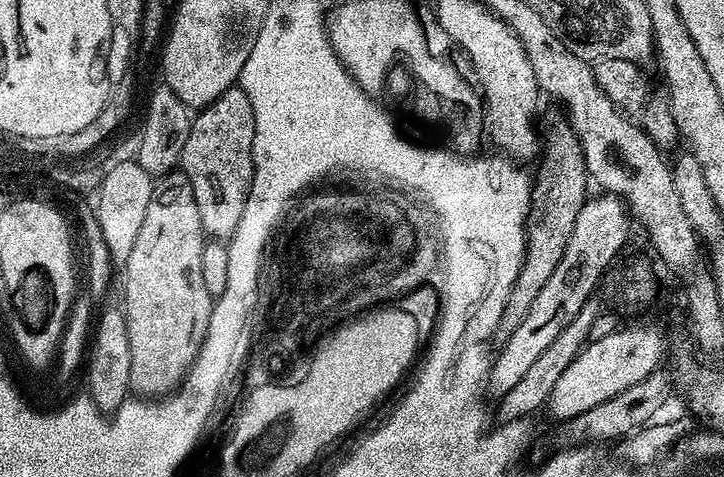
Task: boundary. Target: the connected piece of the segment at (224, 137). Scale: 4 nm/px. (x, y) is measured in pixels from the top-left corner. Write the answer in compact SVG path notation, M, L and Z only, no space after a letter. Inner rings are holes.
M239 85L227 88L214 103L193 117L179 167L191 180L204 233L211 239L231 239L241 222L253 184L253 138L253 106Z

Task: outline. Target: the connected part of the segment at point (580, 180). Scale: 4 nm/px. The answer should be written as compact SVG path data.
M560 118L554 121L549 126L548 133L543 133L542 144L544 162L540 166L540 178L538 176L535 179L532 190L532 209L526 225L528 246L524 249L524 265L512 287L508 306L496 327L495 339L500 342L508 340L510 334L518 330L522 318L526 318L528 307L534 302L534 298L538 298L538 290L542 290L542 286L550 282L554 266L562 262L570 230L574 230L574 218L578 218L578 210L582 210L584 201L589 195L590 177L586 158L583 157L578 135L567 119Z

